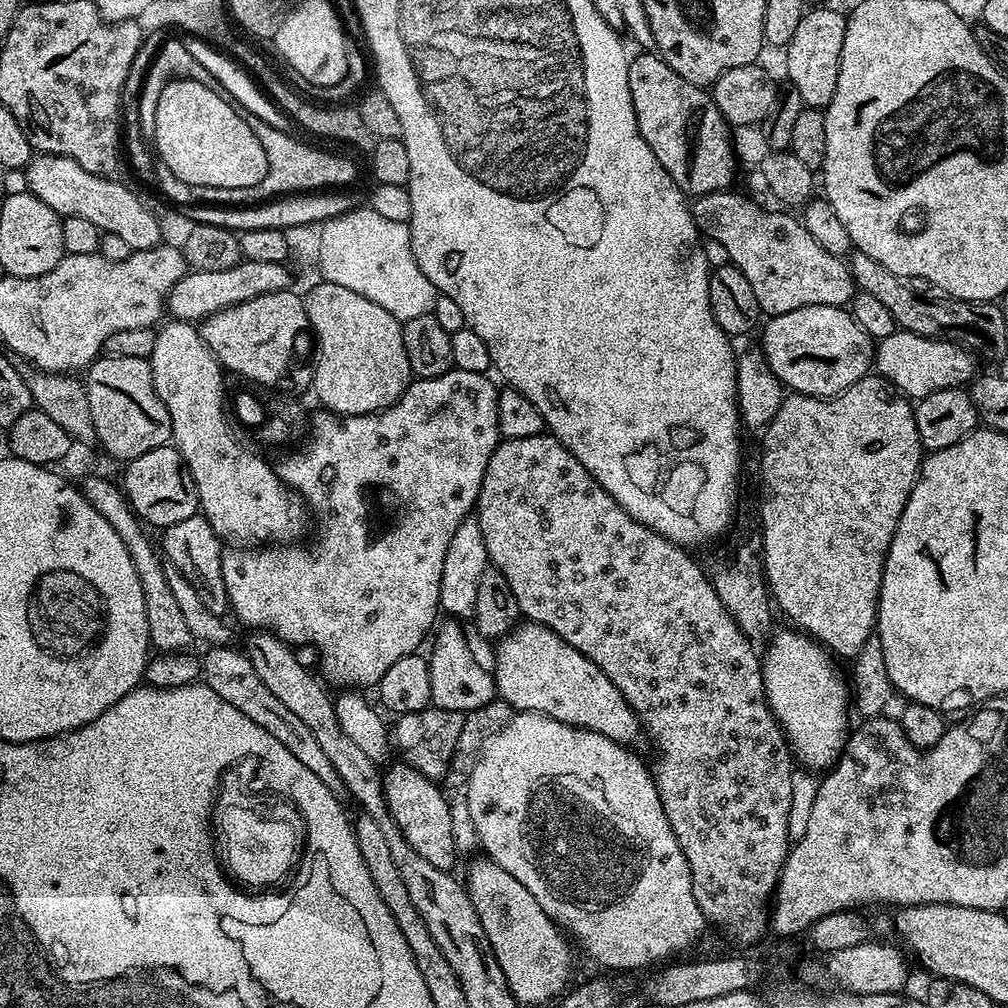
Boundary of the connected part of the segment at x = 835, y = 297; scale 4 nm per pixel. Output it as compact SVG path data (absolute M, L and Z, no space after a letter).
M725 190L722 192L711 192L705 196L695 197L691 201L692 217L697 228L707 239L714 242L722 242L726 246L726 254L730 263L742 274L746 274L750 287L758 297L758 306L761 313L769 317L778 314L786 314L790 310L798 310L802 306L834 306L844 308L851 305L852 297L858 289L852 280L849 265L841 257L834 254L826 254L814 238L804 229L803 223L784 212L767 212L759 208L744 196L739 196L736 190Z

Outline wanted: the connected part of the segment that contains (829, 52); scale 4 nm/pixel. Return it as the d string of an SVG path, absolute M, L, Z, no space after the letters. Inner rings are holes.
M816 8L805 11L794 38L790 38L786 49L784 64L788 67L787 83L793 84L802 94L802 102L809 108L825 109L834 98L838 86L838 74L842 62L842 42L846 38L848 21L845 13L832 8Z

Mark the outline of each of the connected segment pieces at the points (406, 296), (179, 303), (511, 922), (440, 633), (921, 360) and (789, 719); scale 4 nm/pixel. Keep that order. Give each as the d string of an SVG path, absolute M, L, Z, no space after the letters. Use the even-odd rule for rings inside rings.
M361 206L324 222L319 230L318 266L325 283L345 286L348 290L369 298L401 322L431 313L438 293L433 283L422 274L413 256L407 224L388 221L382 214L373 212L372 208Z
M241 259L239 264L230 266L230 270L189 271L173 286L168 295L166 312L171 319L202 322L216 312L226 310L230 306L238 306L242 302L250 302L250 298L258 298L262 294L287 292L293 287L292 272L287 263L250 262Z
M487 858L474 861L468 868L466 887L517 1003L527 1006L555 1001L569 987L568 979L572 976L572 948L560 925L538 906L538 898L514 874L506 874L498 862Z
M455 621L439 625L433 637L432 652L428 654L430 666L431 705L435 708L470 713L486 705L497 695L495 675L476 660L463 632Z
M898 330L890 338L882 338L874 348L874 368L887 380L899 395L915 402L934 394L934 390L946 390L967 385L977 375L977 357L950 340L932 340L913 332Z
M787 630L780 632L776 637L771 637L772 645L768 653L763 653L762 667L764 669L764 693L768 699L768 705L776 719L779 720L784 735L794 753L795 759L800 760L805 769L816 768L831 769L844 751L844 742L848 738L850 723L848 724L848 708L850 712L850 688L840 677L840 672L835 668L833 657L821 644L816 643L810 636L803 632Z

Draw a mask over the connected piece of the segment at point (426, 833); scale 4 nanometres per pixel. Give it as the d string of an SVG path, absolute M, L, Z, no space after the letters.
M391 764L387 765L388 772L386 768L383 773L384 797L394 822L398 822L398 826L404 832L406 842L410 842L412 849L422 854L426 862L438 866L438 870L446 872L455 869L458 851L451 830L449 797L440 793L441 785L437 781L426 778L408 764Z

